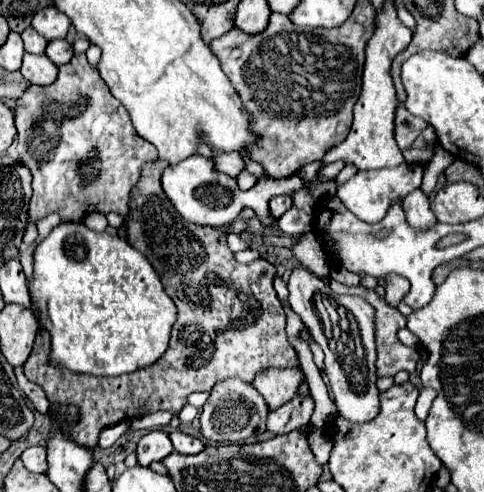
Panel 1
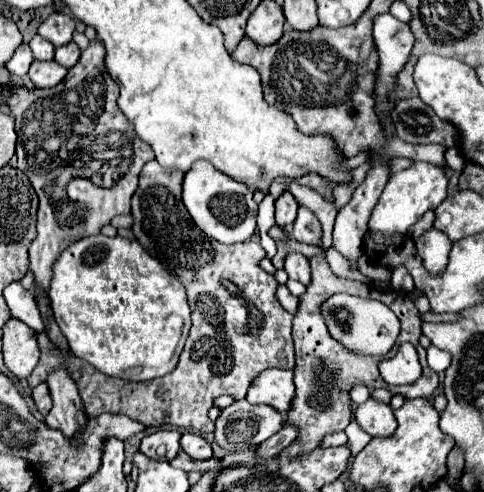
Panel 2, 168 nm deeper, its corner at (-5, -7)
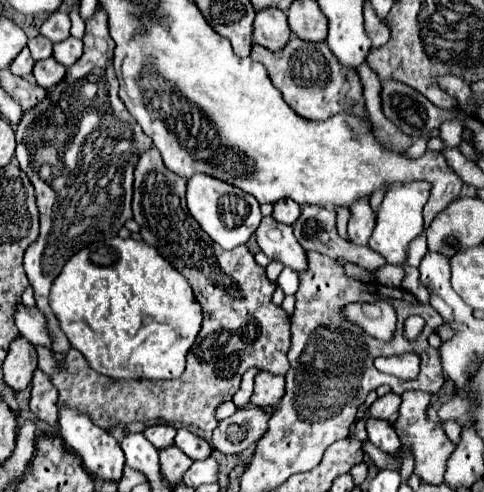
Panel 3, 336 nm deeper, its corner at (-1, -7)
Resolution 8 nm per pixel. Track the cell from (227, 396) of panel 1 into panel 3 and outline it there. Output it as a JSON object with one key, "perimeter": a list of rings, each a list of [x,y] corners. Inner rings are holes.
{"perimeter":[[[247,406],[237,410],[233,416],[219,422],[213,430],[211,444],[223,454],[241,454],[267,432],[269,416],[263,408]]]}

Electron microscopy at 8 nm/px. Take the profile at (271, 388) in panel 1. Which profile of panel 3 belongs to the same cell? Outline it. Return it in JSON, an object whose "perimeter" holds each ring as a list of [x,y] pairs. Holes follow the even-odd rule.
{"perimeter":[[[259,372],[255,376],[255,390],[251,396],[253,406],[275,406],[285,392],[285,376],[273,372]]]}

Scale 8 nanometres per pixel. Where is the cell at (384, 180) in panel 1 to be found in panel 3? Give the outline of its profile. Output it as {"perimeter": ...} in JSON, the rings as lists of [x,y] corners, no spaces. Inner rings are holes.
{"perimeter":[[[411,180],[411,182],[397,182],[393,188],[387,190],[379,210],[377,210],[377,224],[375,230],[369,238],[369,248],[373,248],[375,252],[379,252],[381,256],[385,256],[385,260],[389,264],[399,264],[405,262],[405,250],[407,244],[421,234],[423,230],[423,206],[429,200],[429,192],[431,192],[431,184],[423,182],[423,180]]]}

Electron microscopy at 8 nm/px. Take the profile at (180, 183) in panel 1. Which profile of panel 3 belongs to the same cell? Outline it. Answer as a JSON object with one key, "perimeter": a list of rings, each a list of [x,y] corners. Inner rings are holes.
{"perimeter":[[[195,174],[193,178],[189,178],[187,206],[199,226],[225,250],[233,250],[235,246],[245,244],[261,222],[259,202],[253,196],[207,174]]]}

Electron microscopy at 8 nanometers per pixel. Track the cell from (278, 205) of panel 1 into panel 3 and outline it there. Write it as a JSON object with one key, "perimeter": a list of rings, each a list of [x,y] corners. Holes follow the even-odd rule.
{"perimeter":[[[281,198],[277,200],[277,204],[273,206],[273,218],[281,224],[295,224],[295,220],[299,218],[299,204],[295,200],[289,200],[289,198]]]}

